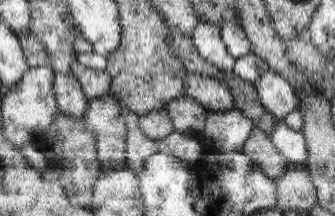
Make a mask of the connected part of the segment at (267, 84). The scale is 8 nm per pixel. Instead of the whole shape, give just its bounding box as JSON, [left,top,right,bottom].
[254,70,299,120]

